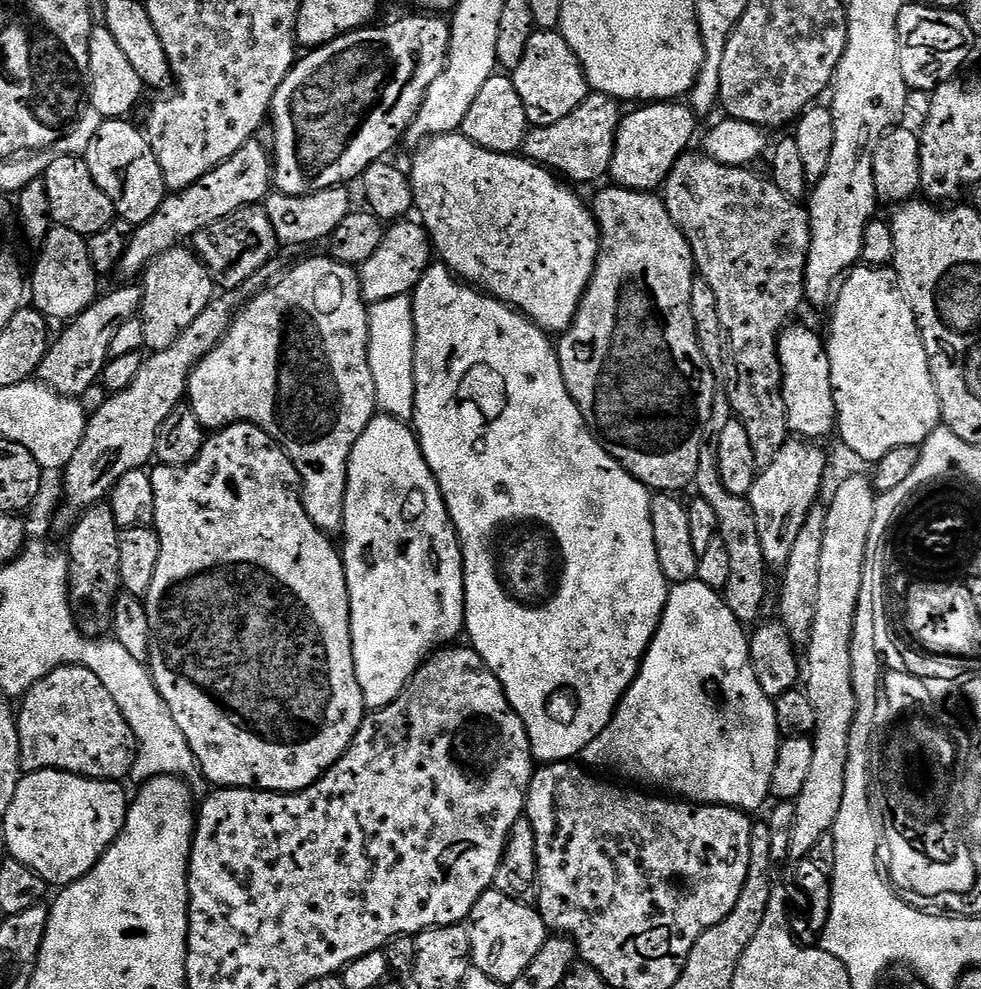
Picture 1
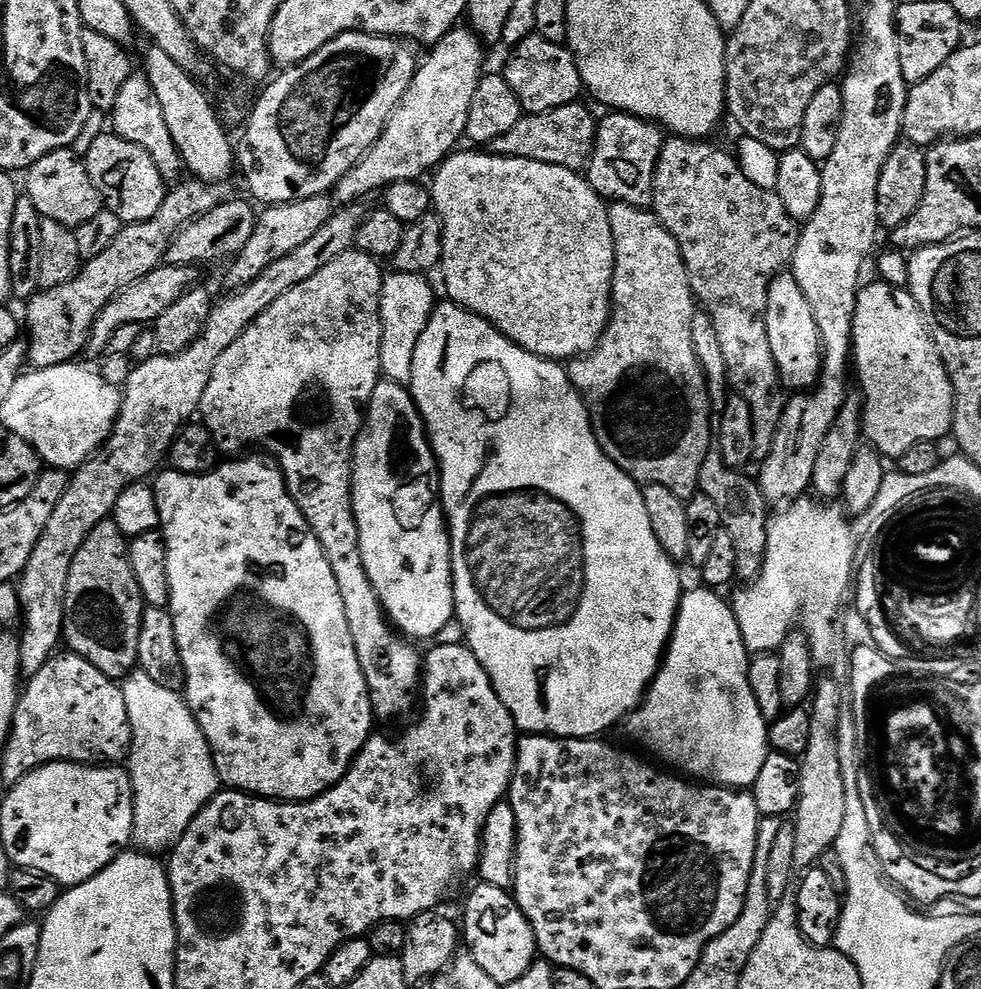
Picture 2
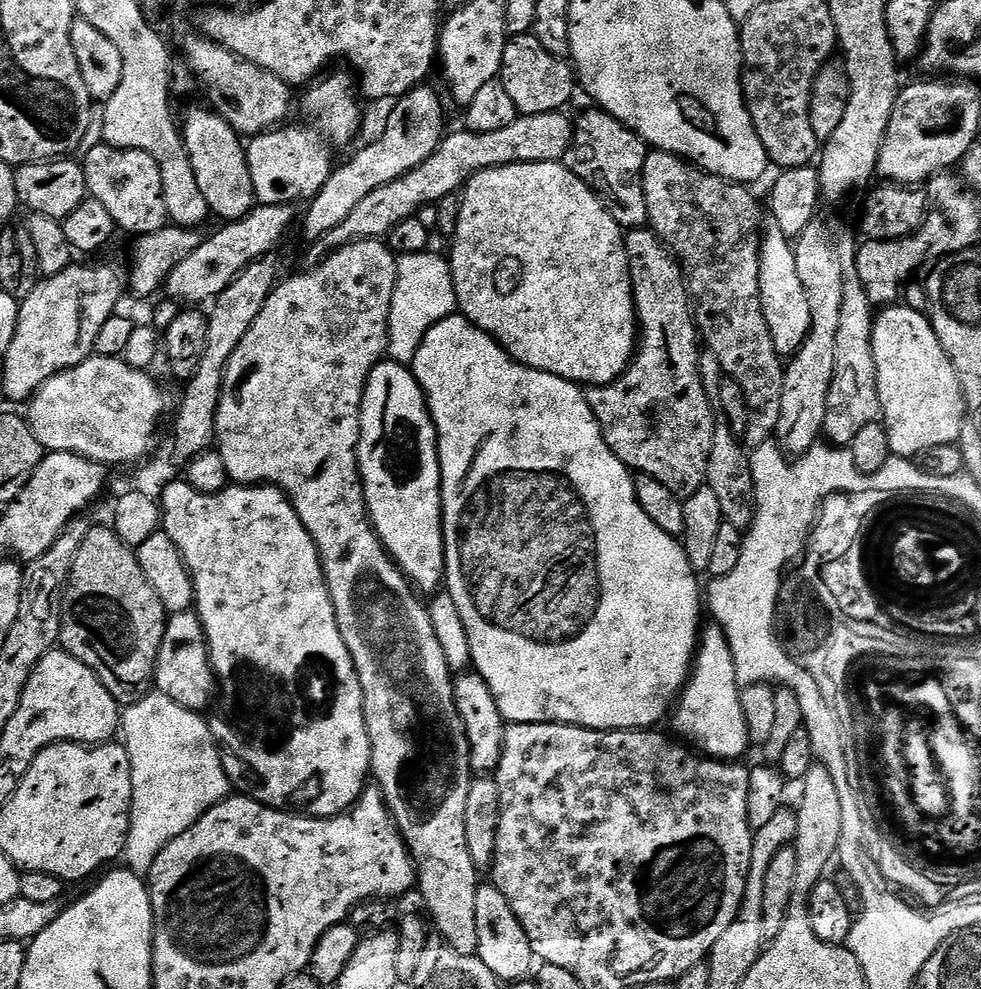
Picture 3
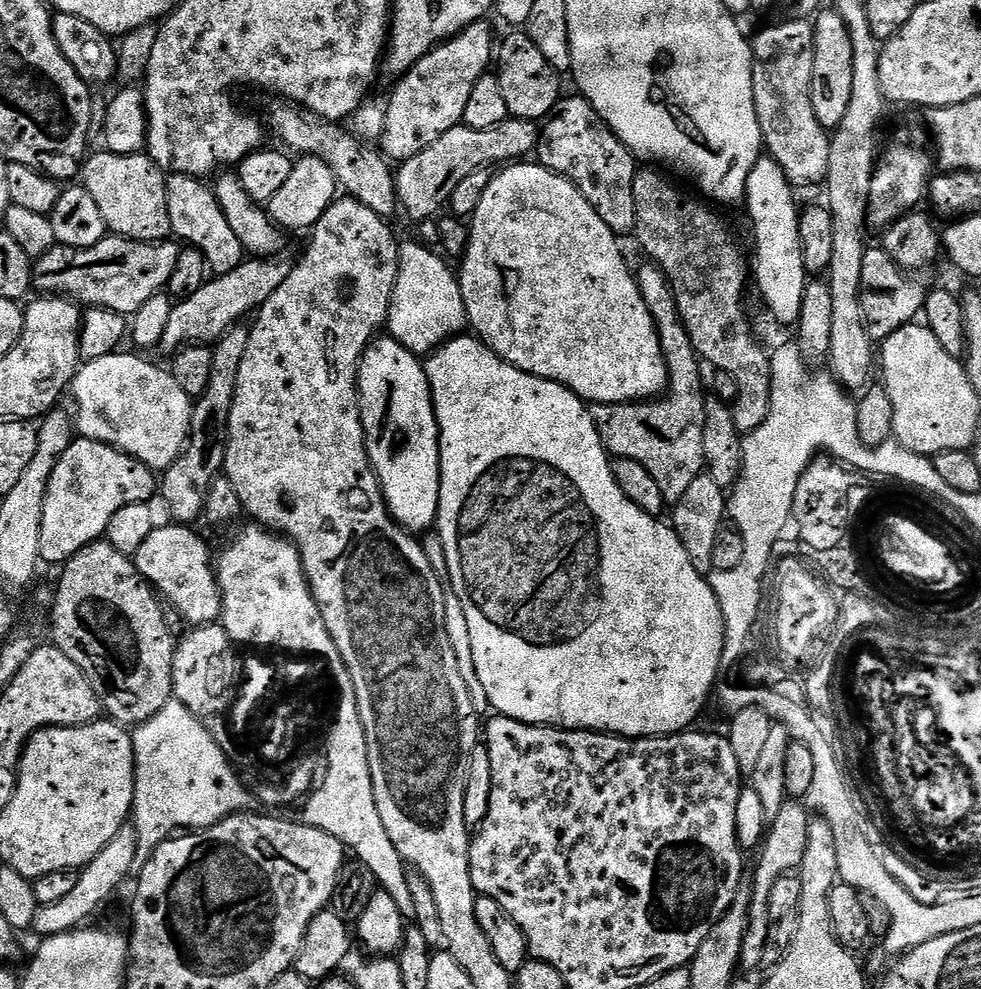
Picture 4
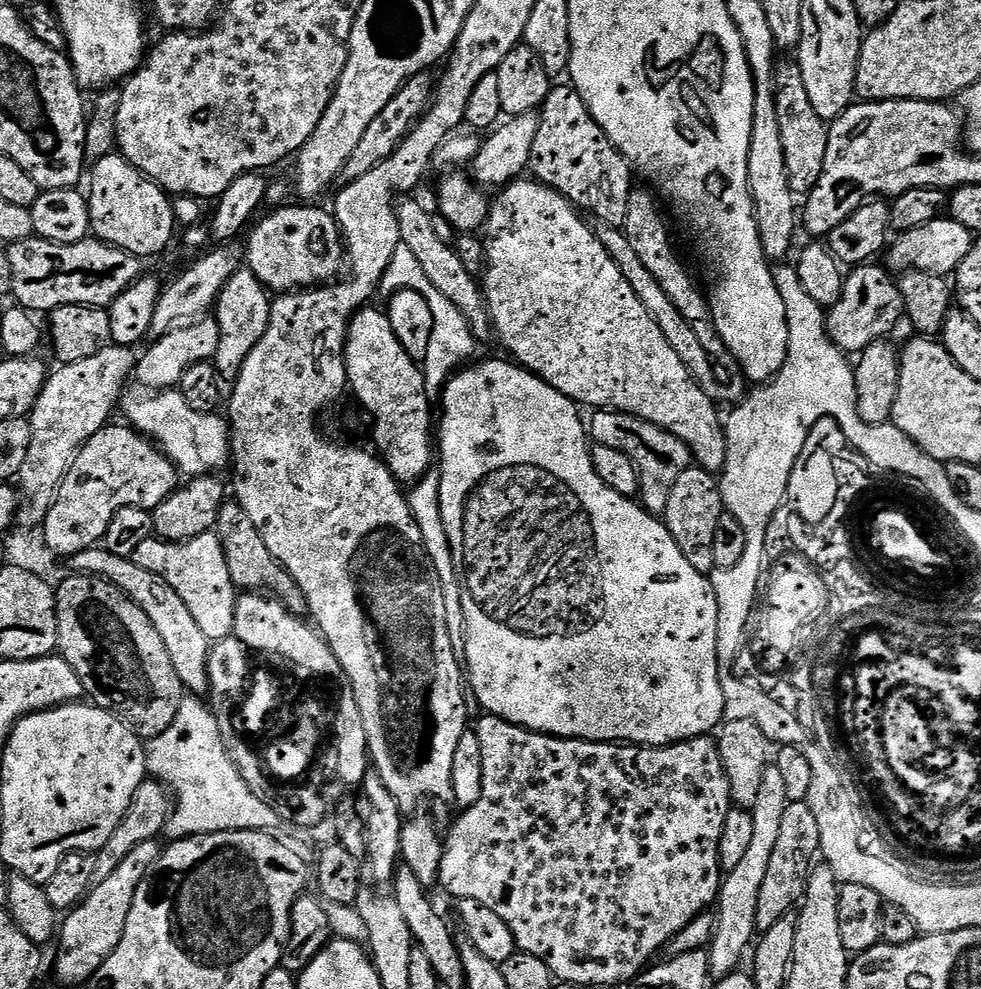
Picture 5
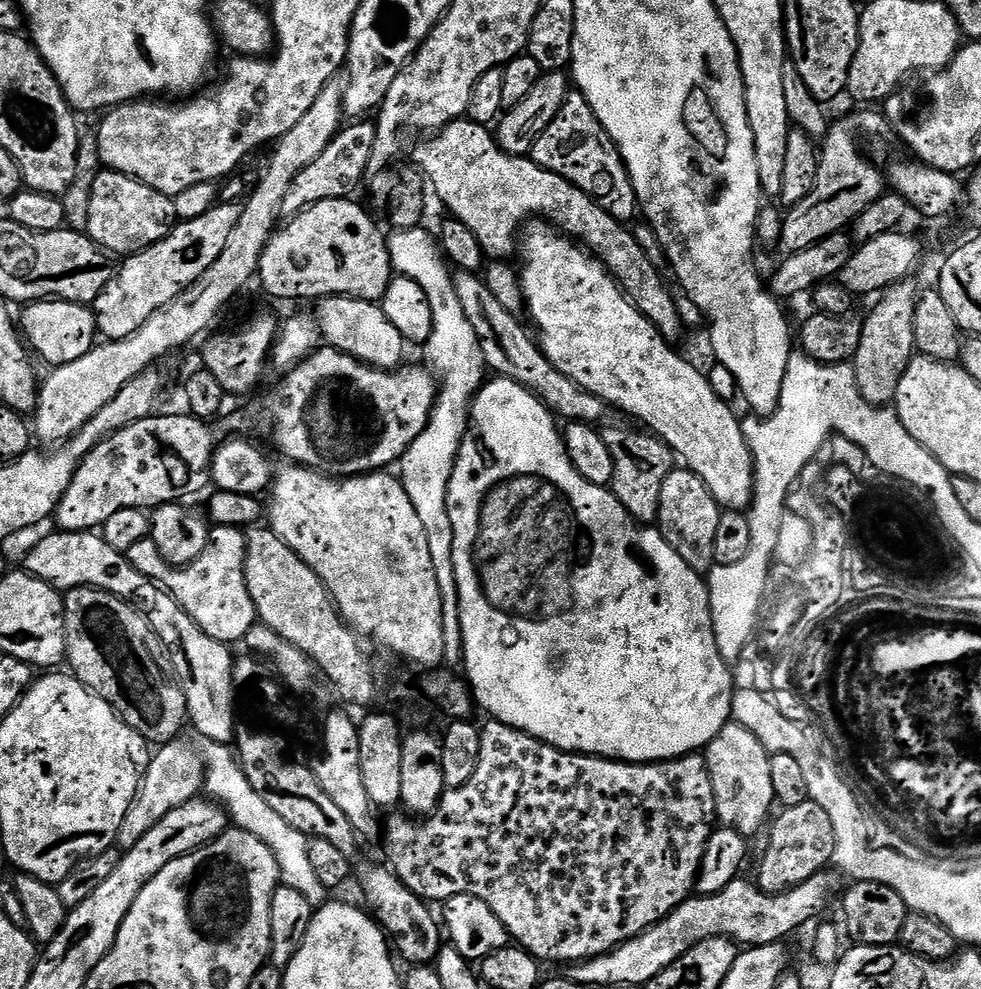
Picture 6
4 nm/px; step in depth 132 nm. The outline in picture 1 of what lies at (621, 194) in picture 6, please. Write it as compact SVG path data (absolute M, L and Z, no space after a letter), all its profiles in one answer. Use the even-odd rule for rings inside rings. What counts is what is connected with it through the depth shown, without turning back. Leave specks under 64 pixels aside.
M648 102L625 115L616 135L611 179L619 187L656 192L667 180L670 170L681 155L689 151L688 143L696 136L698 117L684 102Z

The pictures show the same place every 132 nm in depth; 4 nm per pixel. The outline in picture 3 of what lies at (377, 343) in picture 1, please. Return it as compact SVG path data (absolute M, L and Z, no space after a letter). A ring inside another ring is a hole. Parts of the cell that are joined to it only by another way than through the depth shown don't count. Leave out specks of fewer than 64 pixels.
M429 250L402 256L396 262L396 285L394 286L394 302L390 306L388 319L388 356L400 364L411 365L412 359L418 354L418 346L422 346L422 338L430 329L457 311L456 291L452 281L452 265L447 259L435 256Z

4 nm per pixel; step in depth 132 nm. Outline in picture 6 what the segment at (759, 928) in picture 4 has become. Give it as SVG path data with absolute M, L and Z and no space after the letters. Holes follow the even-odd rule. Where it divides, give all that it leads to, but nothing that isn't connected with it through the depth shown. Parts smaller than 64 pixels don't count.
M807 800L798 806L783 809L779 814L781 816L777 815L767 829L768 845L760 860L760 873L754 876L755 883L763 892L788 892L794 886L806 882L806 878L814 878L819 872L825 871L833 863L833 823L830 822L830 815L817 802Z

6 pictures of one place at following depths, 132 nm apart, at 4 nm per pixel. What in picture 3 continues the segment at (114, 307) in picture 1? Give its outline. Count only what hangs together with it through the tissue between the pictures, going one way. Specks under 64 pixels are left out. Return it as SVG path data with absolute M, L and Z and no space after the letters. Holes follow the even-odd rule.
M266 204L253 207L242 219L225 223L212 237L201 239L194 254L182 258L170 274L166 285L167 299L177 300L184 306L204 306L215 301L217 296L246 270L255 260L273 251L272 247L283 238L296 216L297 209L291 204Z

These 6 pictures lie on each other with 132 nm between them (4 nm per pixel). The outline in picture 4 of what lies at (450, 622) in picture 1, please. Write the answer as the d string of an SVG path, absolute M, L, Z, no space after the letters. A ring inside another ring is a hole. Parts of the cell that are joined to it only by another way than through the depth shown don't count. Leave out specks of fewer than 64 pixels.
M387 334L373 340L367 350L364 351L364 356L360 359L358 369L358 407L360 409L360 420L364 424L364 445L368 451L368 463L376 472L389 514L396 519L401 528L406 528L413 534L427 533L435 525L436 511L440 509L440 427L436 421L436 411L432 405L432 388L429 386L428 379L424 373L421 357Z

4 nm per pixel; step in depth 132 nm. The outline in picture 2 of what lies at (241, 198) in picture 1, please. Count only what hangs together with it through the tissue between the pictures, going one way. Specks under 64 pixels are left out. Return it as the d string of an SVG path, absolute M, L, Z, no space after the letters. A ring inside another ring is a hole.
M195 178L187 179L181 179L172 188L174 189L173 192L171 189L165 195L162 206L154 218L150 218L141 224L123 225L118 238L114 238L114 242L110 242L110 246L106 250L102 250L102 254L98 254L98 258L87 261L76 273L76 276L66 282L62 282L61 285L54 286L52 289L37 292L31 300L27 301L28 333L26 333L26 339L28 342L28 364L33 369L73 363L79 357L76 355L79 352L83 353L87 349L88 336L92 333L94 322L98 318L98 314L106 306L106 302L110 302L110 298L114 298L126 286L130 286L130 282L142 278L142 274L150 274L150 270L154 270L165 263L170 242L180 233L180 229L184 225L194 222L202 214L214 210L214 206L218 206L225 199L226 193L223 192L225 189L221 185L206 184L203 180Z

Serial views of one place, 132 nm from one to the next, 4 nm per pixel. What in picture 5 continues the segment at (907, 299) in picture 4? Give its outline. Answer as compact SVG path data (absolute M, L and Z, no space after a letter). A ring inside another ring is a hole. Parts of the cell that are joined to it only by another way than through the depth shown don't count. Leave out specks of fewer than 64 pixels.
M869 262L853 267L844 281L842 298L834 307L827 309L828 338L845 354L865 352L875 340L891 337L896 323L904 316L899 283L887 267L879 268L878 265L879 263Z

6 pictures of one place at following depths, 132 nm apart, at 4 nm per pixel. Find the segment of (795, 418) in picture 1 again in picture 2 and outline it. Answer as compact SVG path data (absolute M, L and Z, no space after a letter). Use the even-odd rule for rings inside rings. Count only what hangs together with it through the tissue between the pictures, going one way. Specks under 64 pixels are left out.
M791 271L781 272L770 282L770 294L766 298L766 336L770 338L770 351L783 387L788 390L815 388L822 366L818 325L810 311L810 302L806 302L806 294L802 294L802 286L798 286Z

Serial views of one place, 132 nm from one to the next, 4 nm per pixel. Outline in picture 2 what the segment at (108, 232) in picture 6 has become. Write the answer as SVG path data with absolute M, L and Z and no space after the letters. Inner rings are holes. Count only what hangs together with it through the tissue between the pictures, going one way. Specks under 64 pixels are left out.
M105 134L94 138L94 146L90 146L86 153L86 163L90 182L94 182L98 194L104 200L105 209L114 213L120 219L121 225L141 224L158 214L166 195L166 183L158 172L158 166L154 166L154 158L150 158L150 154L142 150L142 146L134 146L134 142L126 142L115 134Z

